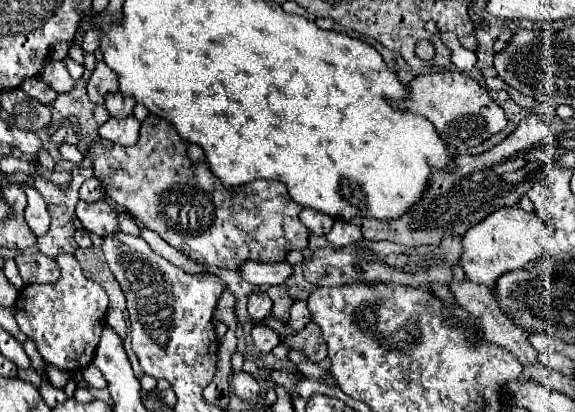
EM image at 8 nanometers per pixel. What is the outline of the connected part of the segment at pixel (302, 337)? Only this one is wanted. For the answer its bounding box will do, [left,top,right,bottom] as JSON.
[282,322,327,363]

